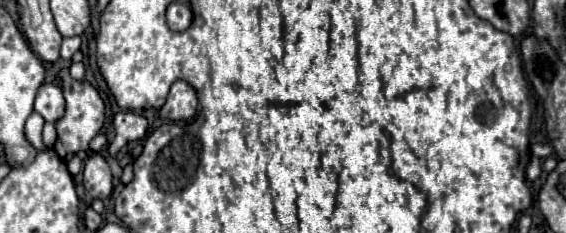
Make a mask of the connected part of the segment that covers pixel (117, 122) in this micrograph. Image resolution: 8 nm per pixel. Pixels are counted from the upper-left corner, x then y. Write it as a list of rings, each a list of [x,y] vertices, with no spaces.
[[[131,111],[117,113],[113,125],[115,125],[115,138],[108,144],[108,151],[113,156],[117,155],[124,145],[145,137],[147,133],[147,119]]]

